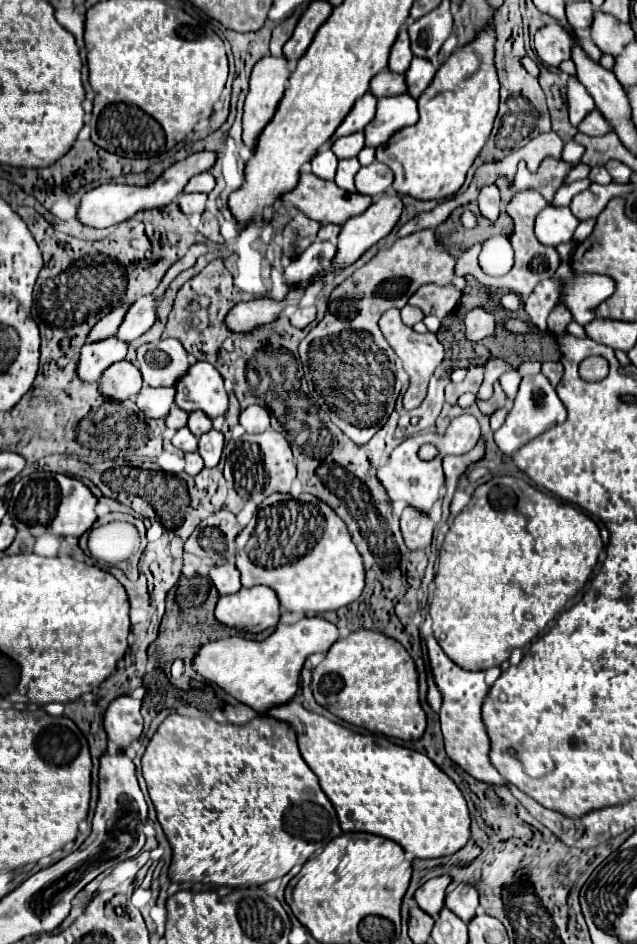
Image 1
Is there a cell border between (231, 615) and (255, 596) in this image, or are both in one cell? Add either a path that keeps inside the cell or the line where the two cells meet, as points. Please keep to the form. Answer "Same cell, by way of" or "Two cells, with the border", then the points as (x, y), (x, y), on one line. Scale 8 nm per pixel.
Same cell, by way of (242, 608)

